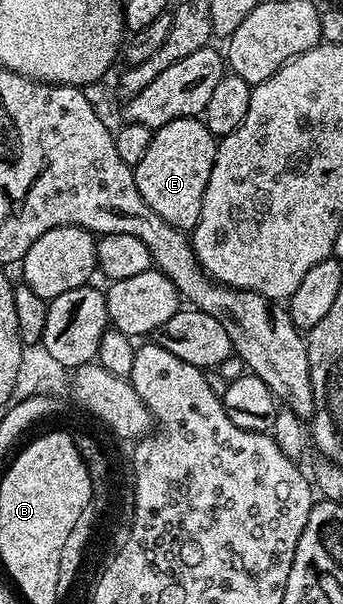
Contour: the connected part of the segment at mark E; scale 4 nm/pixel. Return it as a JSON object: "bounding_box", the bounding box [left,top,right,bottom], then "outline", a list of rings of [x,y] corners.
{"bounding_box":[133,118,216,232],"outline":[[[199,118],[169,120],[169,124],[152,133],[149,149],[133,169],[137,192],[141,192],[145,204],[149,204],[161,220],[184,232],[195,229],[201,216],[205,184],[209,184],[209,172],[213,172],[216,145],[216,135],[211,134]]]}

